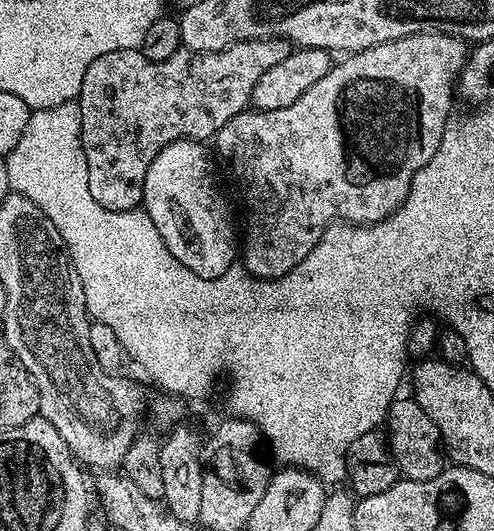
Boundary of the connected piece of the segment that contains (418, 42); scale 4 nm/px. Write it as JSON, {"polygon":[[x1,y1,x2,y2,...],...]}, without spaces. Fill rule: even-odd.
{"polygon":[[411,34,398,40,390,40,386,44,378,44,374,48,349,53,345,57,348,58,345,62,337,61,332,70,326,72,326,76,322,76,322,80,318,80,318,84,313,84,308,91,302,92,302,96,298,96,298,100,294,100,294,104,286,104,286,108,274,108,273,110,249,108,243,110,238,116,234,116,234,120,222,124,222,128,214,139,214,145,216,145,217,152,220,153,221,160,228,165,233,180,240,185,240,194,244,197,244,202,248,205,253,220,256,221,250,223,248,231,245,234,243,231,242,234,242,265,244,269,255,278,281,278,283,274,288,274,295,266,302,264,302,260,306,260,306,256,310,254,314,244,318,244,320,235,337,220,343,220,348,224,371,224,381,222,382,219,391,216,408,195,412,178,432,159,434,152,438,152,438,144,453,117,452,94,454,98,460,69,468,59,469,53,469,47,464,39,455,38,449,34]]}

